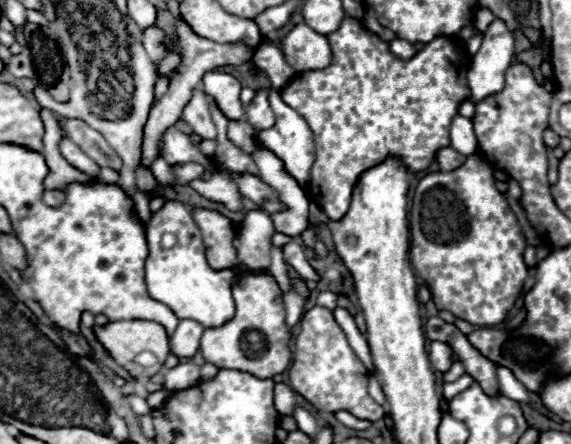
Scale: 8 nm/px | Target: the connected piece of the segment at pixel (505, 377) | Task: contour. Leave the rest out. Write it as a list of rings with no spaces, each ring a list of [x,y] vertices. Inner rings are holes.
[[[496,366],[496,374],[498,374],[498,384],[500,384],[500,390],[504,396],[520,402],[520,404],[530,404],[532,408],[540,410],[540,412],[546,412],[540,404],[534,404],[528,396],[528,390],[524,388],[522,382],[518,382],[518,378],[514,376],[514,372],[510,368],[504,368],[504,366]]]

